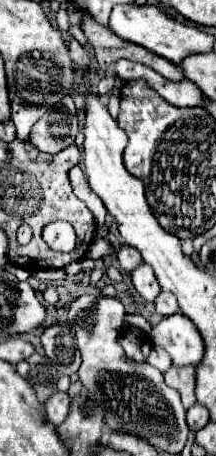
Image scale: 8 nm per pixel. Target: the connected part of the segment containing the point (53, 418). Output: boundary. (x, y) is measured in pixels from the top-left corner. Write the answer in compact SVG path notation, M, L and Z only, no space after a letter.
M55 393L47 403L45 403L45 411L47 411L47 419L59 427L67 415L69 415L69 409L71 409L71 399L67 393Z

